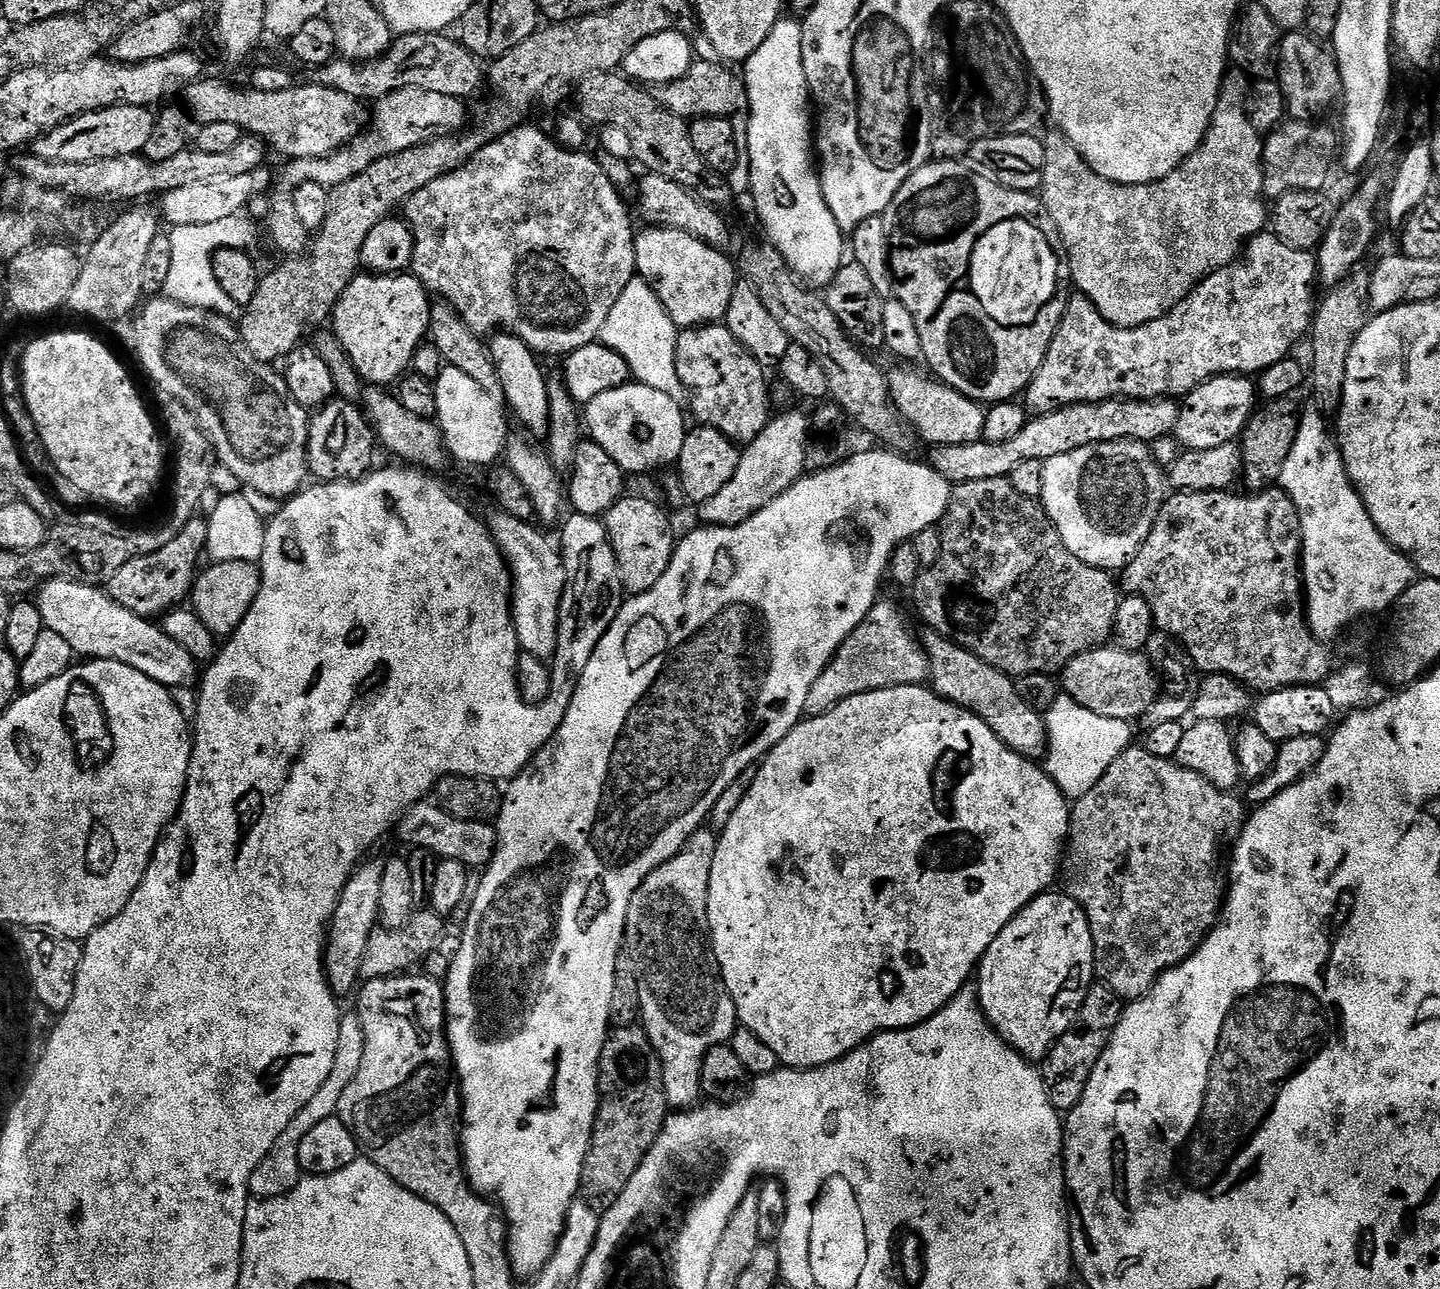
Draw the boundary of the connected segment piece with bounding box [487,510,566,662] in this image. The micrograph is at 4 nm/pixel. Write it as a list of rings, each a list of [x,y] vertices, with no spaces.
[[[503,510],[497,513],[487,525],[512,574],[512,621],[516,624],[520,650],[539,660],[551,661],[558,646],[559,608],[566,586],[561,549],[552,545],[535,523],[514,518]]]

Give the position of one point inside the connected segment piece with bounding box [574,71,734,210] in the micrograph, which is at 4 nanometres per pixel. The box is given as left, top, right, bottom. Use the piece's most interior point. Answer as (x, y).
(662, 142)

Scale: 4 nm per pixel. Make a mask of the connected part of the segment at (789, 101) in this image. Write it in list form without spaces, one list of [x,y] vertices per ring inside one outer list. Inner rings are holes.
[[[782,18],[774,26],[774,30],[770,30],[770,34],[766,38],[766,42],[762,42],[762,46],[758,46],[758,50],[754,50],[754,54],[743,65],[742,79],[743,84],[748,90],[748,106],[746,109],[746,133],[748,132],[748,144],[746,140],[746,159],[748,162],[748,169],[750,170],[750,182],[752,187],[750,189],[750,197],[756,203],[756,212],[760,215],[760,224],[764,227],[764,232],[767,239],[770,241],[772,247],[777,248],[782,254],[782,258],[787,262],[792,271],[796,273],[801,281],[809,282],[813,280],[814,283],[823,285],[826,278],[831,277],[834,271],[834,263],[840,262],[846,256],[846,236],[841,232],[838,222],[834,222],[834,214],[830,214],[830,206],[826,206],[826,198],[822,194],[822,186],[820,185],[820,173],[818,171],[817,161],[814,159],[814,116],[808,113],[810,109],[810,93],[808,90],[808,83],[806,82],[806,70],[802,66],[802,34],[804,29],[801,21],[788,20]]]

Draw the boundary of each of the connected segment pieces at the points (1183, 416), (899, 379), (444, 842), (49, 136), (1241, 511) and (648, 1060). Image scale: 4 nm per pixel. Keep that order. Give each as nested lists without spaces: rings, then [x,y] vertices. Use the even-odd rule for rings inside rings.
[[[1247,375],[1215,376],[1205,384],[1199,384],[1193,392],[1183,397],[1176,419],[1175,437],[1181,449],[1214,450],[1214,446],[1231,444],[1244,431],[1248,420],[1258,407],[1258,388]]]
[[[904,372],[891,373],[888,376],[888,392],[892,395],[892,405],[896,407],[900,417],[919,433],[923,443],[925,440],[928,446],[939,446],[983,440],[985,409],[949,384],[935,378],[927,379],[919,380],[918,377],[907,376]]]
[[[421,802],[415,804],[413,808],[409,808],[403,816],[400,817],[394,832],[400,835],[400,840],[407,846],[412,848],[424,848],[433,856],[442,860],[453,860],[454,862],[462,862],[469,870],[483,870],[494,858],[496,853],[496,829],[491,823],[482,820],[459,820],[448,813],[445,808],[441,808],[439,803]]]
[[[114,106],[97,112],[75,116],[57,128],[33,140],[31,155],[50,162],[98,162],[102,158],[135,156],[143,153],[150,133],[154,130],[155,117],[147,107]],[[149,112],[149,113],[148,113]]]
[[[1276,486],[1244,496],[1234,493],[1229,490],[1169,495],[1146,542],[1122,569],[1127,591],[1144,596],[1156,628],[1181,644],[1193,669],[1201,673],[1232,676],[1256,694],[1303,684],[1323,685],[1332,675],[1334,663],[1331,654],[1324,652],[1325,645],[1308,629],[1296,507]]]
[[[640,1026],[613,1027],[602,1046],[600,1105],[580,1179],[579,1195],[585,1196],[587,1207],[603,1210],[618,1202],[669,1116],[662,1066],[647,1032]]]

